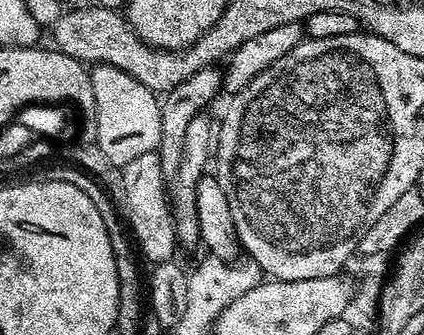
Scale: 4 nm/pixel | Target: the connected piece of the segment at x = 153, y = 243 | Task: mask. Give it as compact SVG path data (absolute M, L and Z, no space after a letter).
M157 153L139 154L139 158L134 158L123 165L121 173L123 174L123 203L125 203L123 220L140 255L142 257L145 255L153 264L174 259L173 251L178 251L179 248L177 231L173 225L173 209L170 195L167 193L167 181L163 174L163 166L159 166Z

